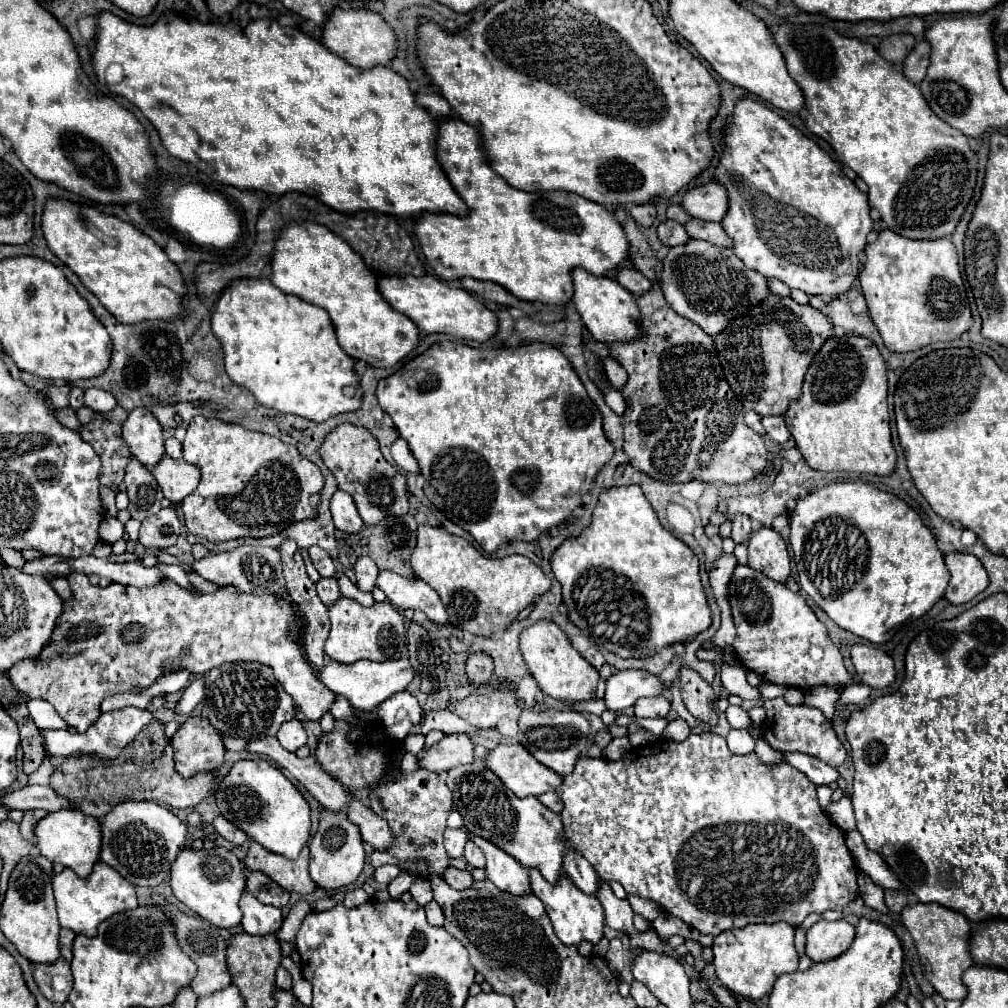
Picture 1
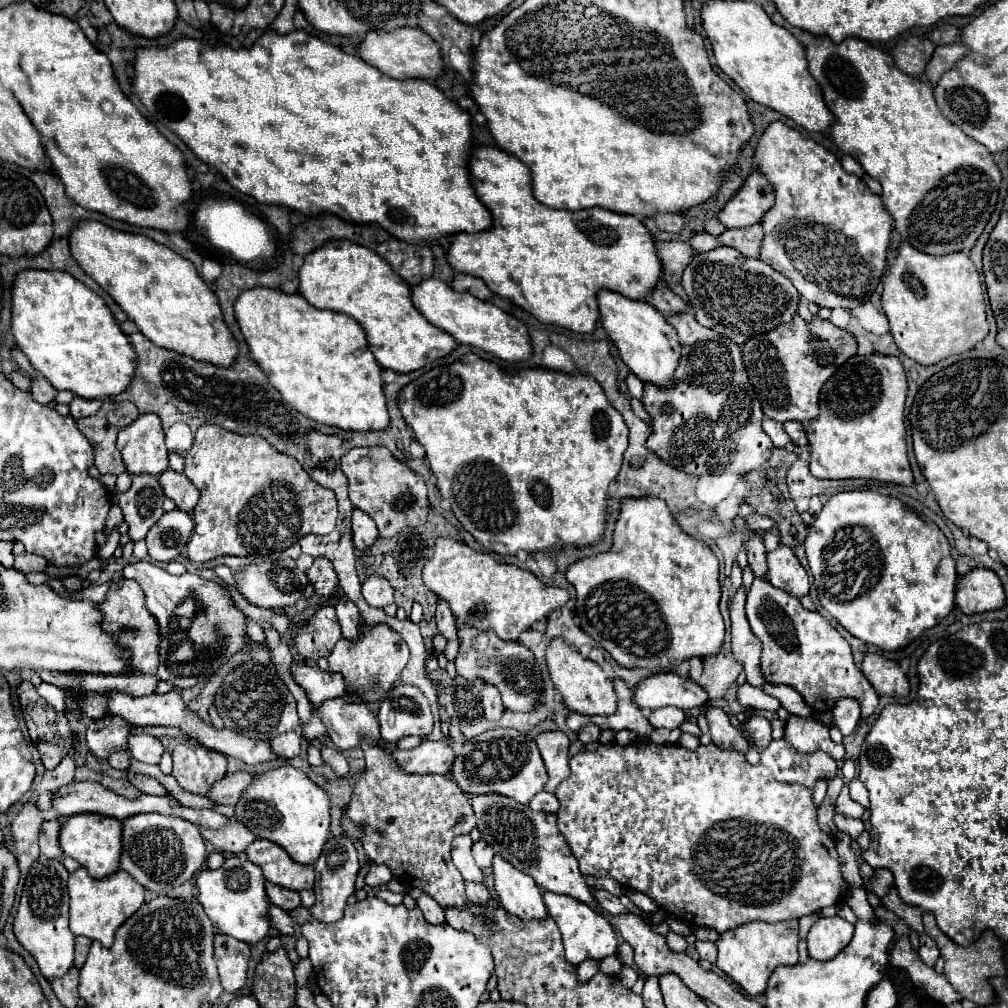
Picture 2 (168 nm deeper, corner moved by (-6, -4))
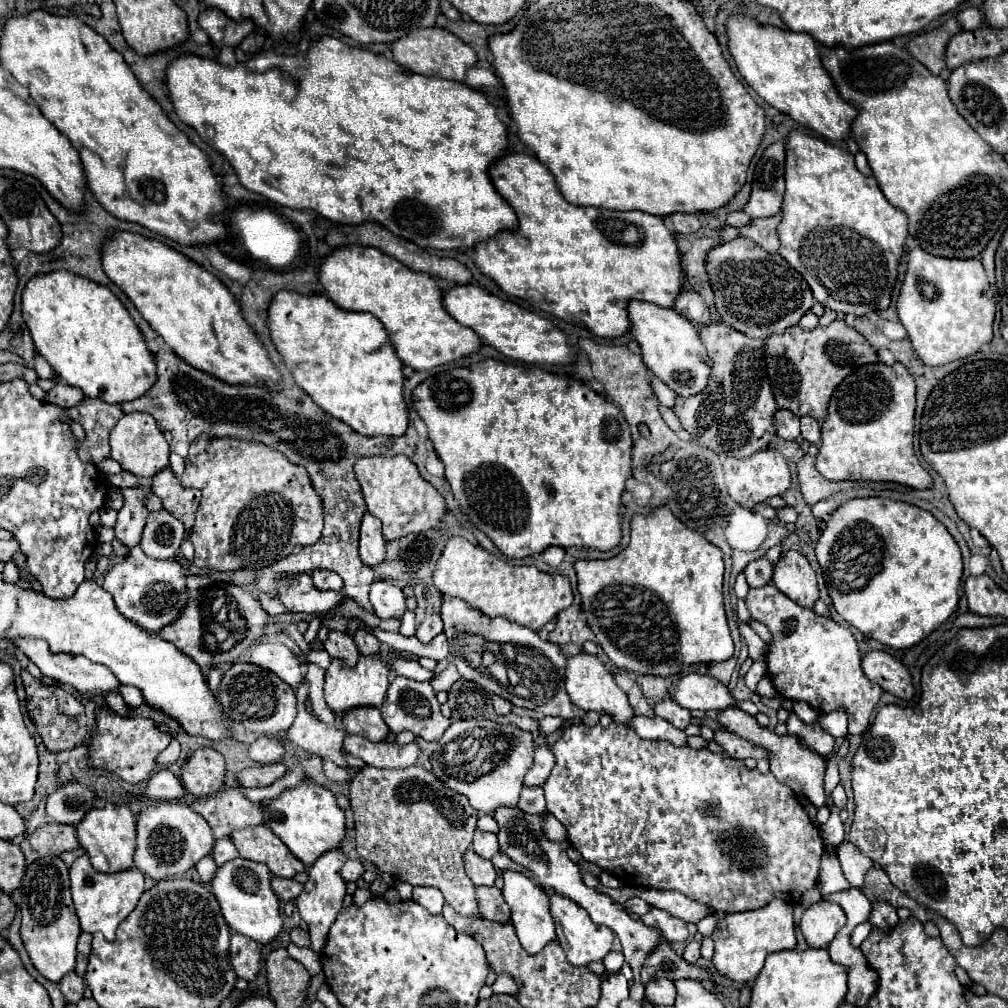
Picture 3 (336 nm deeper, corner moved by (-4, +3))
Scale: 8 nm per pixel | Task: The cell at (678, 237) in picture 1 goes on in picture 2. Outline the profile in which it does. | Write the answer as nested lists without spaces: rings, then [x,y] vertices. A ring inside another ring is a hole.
[[[693,233],[687,243],[689,243],[697,253],[701,253],[701,251],[711,251],[715,245],[719,245],[717,239],[715,239],[713,235],[707,235],[707,233]]]

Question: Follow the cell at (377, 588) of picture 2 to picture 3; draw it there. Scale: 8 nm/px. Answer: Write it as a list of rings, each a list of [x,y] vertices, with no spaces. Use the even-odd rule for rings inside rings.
[[[377,580],[375,586],[371,586],[371,606],[375,616],[379,616],[381,620],[387,618],[403,618],[405,614],[405,594],[401,592],[401,588],[393,582],[383,582]]]

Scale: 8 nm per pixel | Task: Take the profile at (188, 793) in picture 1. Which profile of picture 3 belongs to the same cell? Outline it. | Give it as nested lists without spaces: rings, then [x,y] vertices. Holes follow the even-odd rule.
[[[283,762],[275,764],[265,764],[265,766],[255,766],[255,768],[245,768],[239,774],[239,782],[245,788],[261,788],[273,784],[277,778],[281,778],[287,772],[287,766]]]

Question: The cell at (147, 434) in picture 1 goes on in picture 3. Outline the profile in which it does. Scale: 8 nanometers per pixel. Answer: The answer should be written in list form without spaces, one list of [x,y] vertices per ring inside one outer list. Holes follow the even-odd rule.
[[[125,414],[111,430],[109,436],[109,458],[113,458],[115,462],[119,462],[123,466],[123,470],[139,476],[139,478],[153,478],[157,472],[165,470],[169,464],[169,444],[163,438],[163,434],[159,432],[159,426],[155,424],[153,416],[147,414]]]

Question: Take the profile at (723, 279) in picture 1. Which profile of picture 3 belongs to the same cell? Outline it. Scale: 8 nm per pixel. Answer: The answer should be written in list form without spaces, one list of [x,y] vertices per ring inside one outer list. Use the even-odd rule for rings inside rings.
[[[735,238],[715,246],[707,258],[707,272],[715,288],[715,304],[721,320],[751,338],[783,334],[787,328],[797,326],[801,316],[815,306],[811,288],[803,276],[785,258],[765,252],[749,238]]]

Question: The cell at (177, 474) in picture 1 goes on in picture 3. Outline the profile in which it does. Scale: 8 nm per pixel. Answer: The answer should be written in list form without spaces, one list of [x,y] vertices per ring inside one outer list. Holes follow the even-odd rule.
[[[165,468],[163,472],[155,474],[151,480],[151,492],[155,496],[161,498],[163,508],[173,514],[175,518],[179,518],[185,526],[185,530],[189,530],[195,522],[195,512],[201,500],[201,492],[193,490],[193,488],[183,488],[179,484],[179,480],[175,478],[175,474]]]

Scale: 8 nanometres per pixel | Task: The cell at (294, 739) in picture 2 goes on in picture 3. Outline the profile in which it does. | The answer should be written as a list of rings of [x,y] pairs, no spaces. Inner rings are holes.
[[[259,738],[249,746],[249,758],[255,764],[273,764],[279,762],[281,756],[283,756],[283,744],[269,738]]]

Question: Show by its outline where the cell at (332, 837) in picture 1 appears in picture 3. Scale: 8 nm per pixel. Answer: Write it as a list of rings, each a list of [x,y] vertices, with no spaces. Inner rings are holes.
[[[331,850],[327,854],[323,854],[321,858],[317,858],[317,862],[309,868],[309,878],[303,886],[303,892],[297,896],[297,910],[301,914],[301,918],[307,922],[309,926],[309,934],[311,934],[311,948],[315,952],[321,952],[325,948],[325,942],[327,942],[327,932],[331,928],[331,924],[335,922],[339,910],[341,910],[341,904],[343,904],[343,898],[345,898],[345,882],[343,878],[339,876],[339,868],[343,864],[345,854],[341,850]]]

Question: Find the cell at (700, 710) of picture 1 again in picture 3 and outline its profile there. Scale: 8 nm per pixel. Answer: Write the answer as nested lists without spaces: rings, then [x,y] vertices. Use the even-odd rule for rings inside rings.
[[[725,728],[715,732],[715,738],[717,738],[717,744],[723,746],[723,750],[731,756],[731,758],[739,758],[739,760],[745,760],[745,758],[755,758],[755,760],[761,760],[761,758],[769,758],[769,750],[763,748],[763,746],[757,746],[749,740],[743,740],[731,732],[727,732]]]

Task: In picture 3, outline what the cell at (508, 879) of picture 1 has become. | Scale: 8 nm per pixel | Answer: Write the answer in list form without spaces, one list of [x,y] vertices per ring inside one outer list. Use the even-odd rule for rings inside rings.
[[[505,870],[503,880],[505,880],[503,896],[511,908],[511,922],[515,926],[515,932],[519,936],[521,946],[529,954],[543,952],[543,948],[555,940],[555,924],[553,924],[553,918],[549,914],[549,896],[545,894],[543,888],[539,888],[539,884],[535,884],[531,878],[523,876],[521,872]]]

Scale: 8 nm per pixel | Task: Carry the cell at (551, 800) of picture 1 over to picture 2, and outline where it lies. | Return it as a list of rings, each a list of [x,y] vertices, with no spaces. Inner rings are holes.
[[[541,791],[537,797],[531,799],[529,803],[533,809],[537,811],[547,811],[547,813],[555,813],[559,809],[559,799],[553,795],[553,793],[547,793],[547,791]]]

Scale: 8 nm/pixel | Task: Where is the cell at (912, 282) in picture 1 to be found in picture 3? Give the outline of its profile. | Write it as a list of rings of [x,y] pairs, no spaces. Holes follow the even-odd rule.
[[[913,248],[897,312],[921,360],[927,366],[945,366],[977,354],[983,344],[993,340],[995,292],[979,260],[943,260],[921,248]]]

